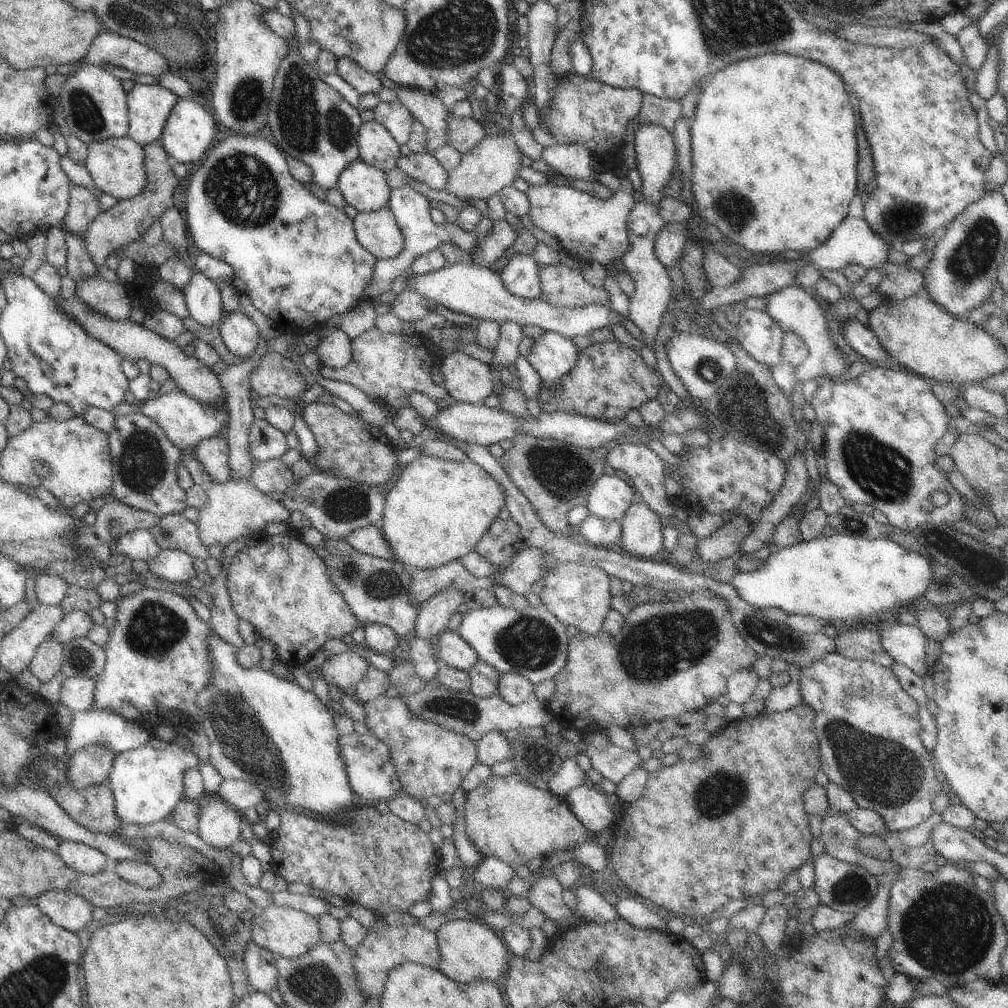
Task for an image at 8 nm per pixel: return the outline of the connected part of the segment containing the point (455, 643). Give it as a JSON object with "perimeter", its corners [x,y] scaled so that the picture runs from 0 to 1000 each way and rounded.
{"perimeter":[[[440,625],[436,635],[436,652],[442,659],[455,666],[465,668],[475,656],[472,646],[453,626]]]}

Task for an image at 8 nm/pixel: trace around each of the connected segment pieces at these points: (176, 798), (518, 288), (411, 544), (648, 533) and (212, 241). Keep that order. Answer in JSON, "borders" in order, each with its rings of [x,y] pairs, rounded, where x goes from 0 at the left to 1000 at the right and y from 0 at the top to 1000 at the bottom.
{"borders":[[[[152,736],[114,750],[106,778],[109,778],[114,801],[122,816],[147,819],[158,813],[168,813],[175,799],[183,793],[183,771],[187,763],[194,763],[195,750],[179,738],[170,736],[165,742],[156,741]]],[[[510,252],[498,260],[493,268],[499,283],[510,294],[534,297],[537,293],[535,266],[536,263],[526,252]]],[[[417,451],[400,464],[386,482],[376,521],[391,547],[393,558],[397,558],[408,567],[432,564],[470,547],[494,514],[496,506],[502,505],[500,496],[502,490],[498,480],[463,452],[457,457],[441,457]]],[[[629,496],[617,515],[617,530],[612,545],[619,550],[642,555],[647,555],[657,546],[656,512],[638,496]]],[[[233,132],[224,136],[221,140],[213,141],[213,144],[208,147],[208,151],[199,161],[196,169],[190,174],[188,188],[185,191],[183,215],[186,220],[187,233],[190,234],[194,244],[204,252],[208,252],[214,257],[222,258],[224,262],[231,266],[233,276],[243,280],[245,287],[242,291],[245,292],[252,306],[258,308],[264,315],[267,315],[269,320],[274,325],[277,325],[280,330],[298,326],[302,330],[308,329],[312,325],[321,323],[325,315],[342,313],[348,306],[363,298],[359,297],[358,294],[362,291],[362,286],[369,278],[375,258],[355,240],[350,218],[339,207],[327,203],[324,199],[317,200],[305,184],[300,183],[288,173],[285,154],[273,142],[268,142],[266,139],[259,137],[257,133],[244,135]]]]}

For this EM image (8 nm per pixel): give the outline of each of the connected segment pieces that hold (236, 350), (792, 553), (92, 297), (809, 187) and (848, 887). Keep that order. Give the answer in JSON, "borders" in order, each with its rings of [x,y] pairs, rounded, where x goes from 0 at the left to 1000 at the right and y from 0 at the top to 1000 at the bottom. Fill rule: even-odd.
{"borders":[[[[238,307],[224,313],[217,320],[217,329],[220,339],[232,353],[248,354],[257,342],[259,331],[256,324]]],[[[835,529],[820,533],[814,531],[805,537],[795,537],[784,544],[775,544],[764,550],[749,567],[730,570],[724,579],[746,601],[759,604],[763,601],[776,603],[783,610],[802,610],[815,614],[845,615],[845,613],[889,612],[896,606],[909,605],[910,596],[919,589],[927,573],[923,556],[911,548],[898,545],[884,535],[858,535]]],[[[97,272],[79,283],[76,282],[75,293],[90,307],[99,309],[116,318],[126,318],[130,307],[130,294],[119,281],[108,280]]],[[[758,53],[758,56],[741,58],[722,64],[710,71],[697,84],[692,97],[686,127],[688,186],[689,207],[697,214],[701,221],[710,224],[717,234],[729,238],[730,242],[746,250],[754,252],[773,252],[777,250],[802,250],[812,246],[823,236],[827,227],[838,218],[841,204],[849,194],[849,177],[851,177],[851,141],[849,141],[849,115],[841,101],[841,91],[835,77],[819,67],[817,63],[804,62],[800,58],[788,54]],[[726,188],[728,188],[728,202],[738,202],[740,214],[728,214],[726,202]]],[[[821,846],[808,851],[809,883],[815,898],[839,907],[851,907],[869,889],[872,878],[870,869],[863,867],[856,859],[836,854]]]]}

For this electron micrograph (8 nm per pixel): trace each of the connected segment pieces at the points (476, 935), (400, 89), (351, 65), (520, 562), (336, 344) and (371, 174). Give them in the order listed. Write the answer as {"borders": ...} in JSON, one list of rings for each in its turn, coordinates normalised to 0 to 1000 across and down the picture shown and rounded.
{"borders":[[[[448,913],[440,916],[434,924],[438,953],[434,958],[438,966],[457,975],[470,973],[494,974],[500,968],[507,951],[507,944],[495,925],[477,913]]],[[[394,84],[390,90],[393,92],[394,99],[406,107],[406,110],[410,113],[410,117],[421,124],[421,127],[423,128],[423,149],[425,153],[429,153],[436,145],[438,145],[443,141],[443,119],[446,110],[442,107],[442,105],[440,105],[440,102],[434,94],[418,90],[417,88],[400,86],[399,84]]],[[[347,57],[335,58],[332,71],[343,79],[347,85],[350,85],[351,89],[354,89],[358,95],[365,92],[375,92],[380,86],[373,73],[360,68]]],[[[522,542],[510,552],[502,563],[496,566],[493,577],[508,584],[512,589],[529,593],[528,579],[535,575],[541,567],[540,554],[542,554],[542,547]]],[[[337,326],[328,327],[318,336],[313,348],[320,365],[338,366],[349,355],[348,335]]],[[[359,159],[351,160],[339,170],[333,187],[356,211],[377,208],[386,199],[389,189],[384,172]]]]}

